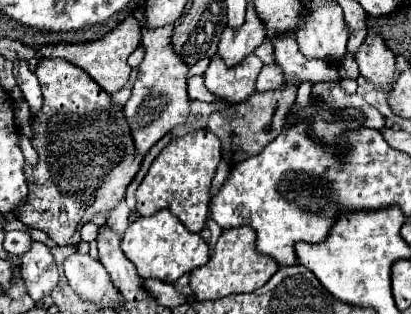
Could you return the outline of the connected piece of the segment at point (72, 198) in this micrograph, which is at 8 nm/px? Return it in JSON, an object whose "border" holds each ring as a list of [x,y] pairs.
{"border":[[[40,59],[40,61],[38,61],[38,67],[36,67],[36,77],[38,77],[38,81],[40,81],[42,99],[44,99],[44,101],[42,101],[42,109],[40,109],[36,115],[30,117],[32,131],[34,131],[34,135],[32,135],[30,141],[32,141],[32,147],[36,149],[36,153],[38,153],[38,163],[36,163],[36,165],[30,165],[30,163],[24,165],[24,173],[26,173],[26,181],[28,181],[28,203],[24,203],[24,205],[18,207],[16,217],[18,217],[26,227],[44,231],[44,233],[46,233],[52,241],[56,241],[58,245],[76,245],[76,243],[82,241],[82,239],[80,239],[80,227],[82,227],[84,223],[92,221],[92,217],[94,217],[96,213],[100,213],[100,211],[112,211],[112,209],[124,199],[126,187],[128,187],[128,185],[132,183],[132,179],[136,177],[136,173],[138,173],[138,169],[140,169],[140,165],[142,165],[144,155],[138,155],[138,153],[136,153],[134,139],[132,139],[132,133],[130,133],[130,125],[126,123],[126,117],[124,117],[124,107],[114,105],[114,103],[112,103],[112,97],[110,97],[86,71],[82,71],[80,67],[76,67],[74,63],[64,61],[64,59]]]}

